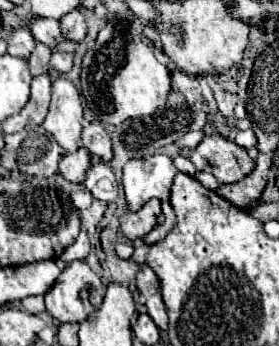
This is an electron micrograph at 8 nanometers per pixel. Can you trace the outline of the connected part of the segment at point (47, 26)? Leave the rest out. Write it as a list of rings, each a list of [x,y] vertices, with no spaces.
[[[37,18],[29,30],[35,40],[47,44],[49,48],[55,48],[59,42],[65,40],[61,26],[59,26],[59,20],[53,20],[53,18]]]

